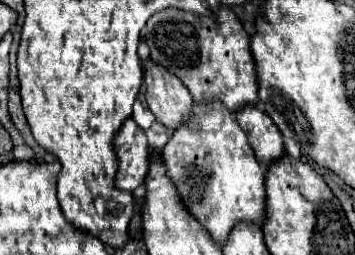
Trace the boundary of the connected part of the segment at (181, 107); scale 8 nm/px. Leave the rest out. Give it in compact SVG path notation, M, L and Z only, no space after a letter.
M149 61L145 65L145 85L145 99L157 123L167 129L179 129L193 115L191 93L167 69Z

